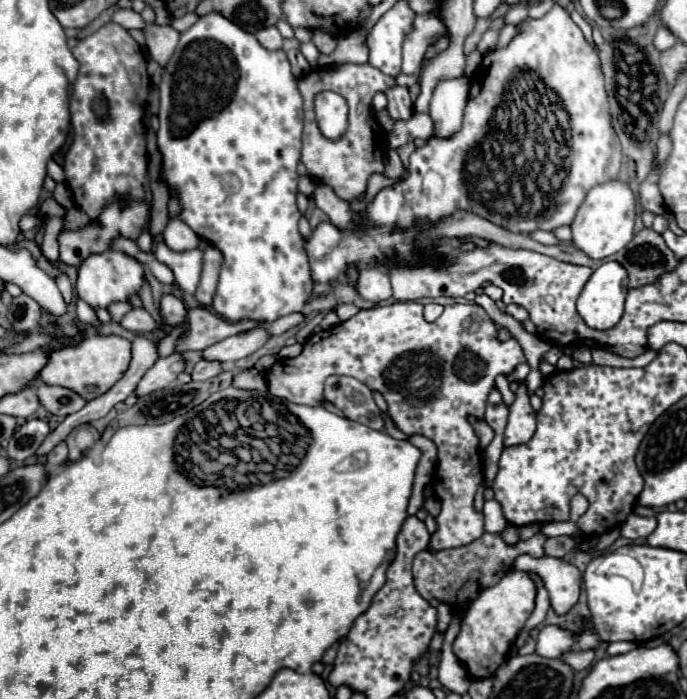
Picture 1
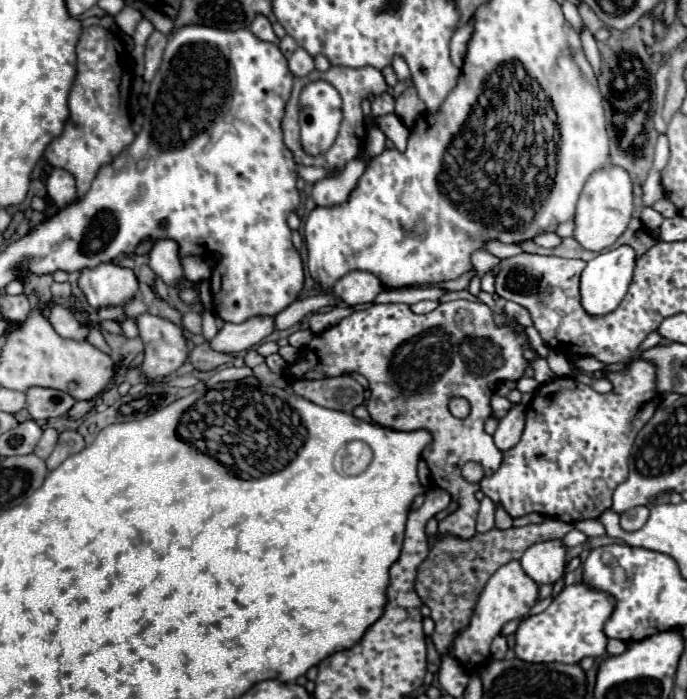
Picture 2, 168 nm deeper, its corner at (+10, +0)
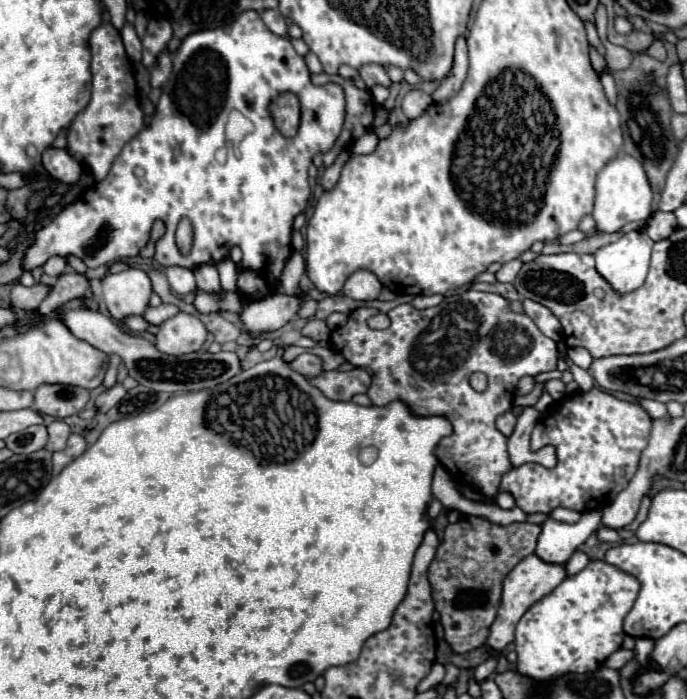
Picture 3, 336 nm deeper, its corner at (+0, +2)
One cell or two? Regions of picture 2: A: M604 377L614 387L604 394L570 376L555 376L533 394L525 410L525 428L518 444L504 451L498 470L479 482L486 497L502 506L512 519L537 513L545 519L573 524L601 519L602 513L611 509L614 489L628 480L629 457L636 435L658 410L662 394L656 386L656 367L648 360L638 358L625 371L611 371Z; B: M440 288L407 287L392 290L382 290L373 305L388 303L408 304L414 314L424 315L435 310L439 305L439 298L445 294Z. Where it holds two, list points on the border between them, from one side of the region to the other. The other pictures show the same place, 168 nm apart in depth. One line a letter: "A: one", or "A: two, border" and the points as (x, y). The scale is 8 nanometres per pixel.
A: one
B: two, border (438, 301), (421, 299), (409, 305)

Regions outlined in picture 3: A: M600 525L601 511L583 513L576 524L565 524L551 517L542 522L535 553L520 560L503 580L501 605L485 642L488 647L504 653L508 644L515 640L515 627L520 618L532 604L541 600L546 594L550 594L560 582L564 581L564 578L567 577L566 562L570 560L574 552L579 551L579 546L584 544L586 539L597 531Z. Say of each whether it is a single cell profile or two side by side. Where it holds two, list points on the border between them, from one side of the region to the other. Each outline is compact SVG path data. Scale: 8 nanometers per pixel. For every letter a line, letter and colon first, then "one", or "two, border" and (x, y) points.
A: two, border (534, 553), (545, 561), (562, 563), (564, 565)

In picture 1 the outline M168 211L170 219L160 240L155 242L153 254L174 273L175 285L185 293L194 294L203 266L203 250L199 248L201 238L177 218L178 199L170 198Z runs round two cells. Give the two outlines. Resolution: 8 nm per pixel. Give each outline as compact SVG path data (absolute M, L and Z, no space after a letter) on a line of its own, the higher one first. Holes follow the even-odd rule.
M170 198L168 211L170 219L168 219L168 224L160 237L166 247L174 252L186 252L199 247L201 238L198 238L198 235L190 227L177 218L179 213L178 199Z
M161 240L154 246L155 258L174 273L175 285L185 293L194 294L202 273L203 250L197 247L186 252L174 252Z

